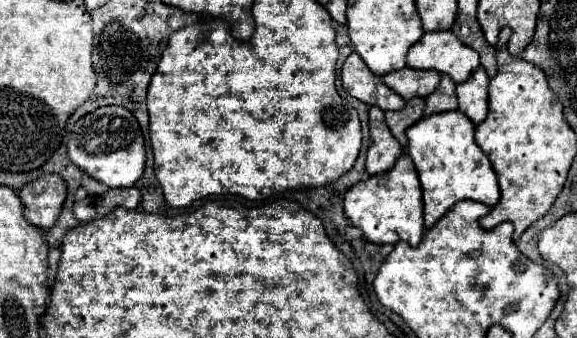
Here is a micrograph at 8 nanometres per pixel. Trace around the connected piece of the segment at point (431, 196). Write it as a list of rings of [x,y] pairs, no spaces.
[[[460,110],[438,112],[420,118],[406,130],[408,146],[406,154],[412,158],[424,198],[424,222],[432,228],[456,202],[476,200],[486,206],[494,206],[500,198],[496,172],[488,156],[474,142],[474,124]]]

